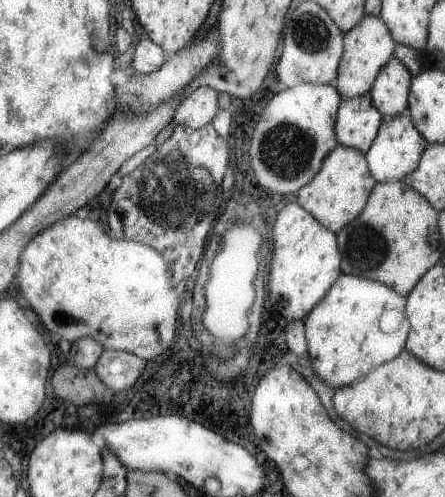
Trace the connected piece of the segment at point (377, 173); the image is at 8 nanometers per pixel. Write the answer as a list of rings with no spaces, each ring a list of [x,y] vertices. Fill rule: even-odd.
[[[408,112],[389,118],[385,124],[381,124],[377,139],[373,141],[372,147],[365,153],[370,173],[378,182],[404,181],[410,173],[417,171],[421,157],[429,144],[429,141],[426,141],[426,138],[414,127],[413,118]]]

